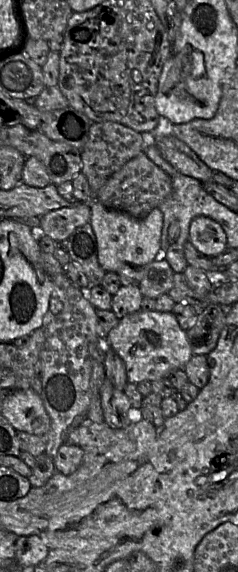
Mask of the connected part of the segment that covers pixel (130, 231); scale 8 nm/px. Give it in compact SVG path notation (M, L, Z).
M96 200L91 203L90 224L98 243L98 261L106 272L117 272L126 264L146 266L155 260L160 250L163 214L159 207L138 219L125 212L107 208Z

